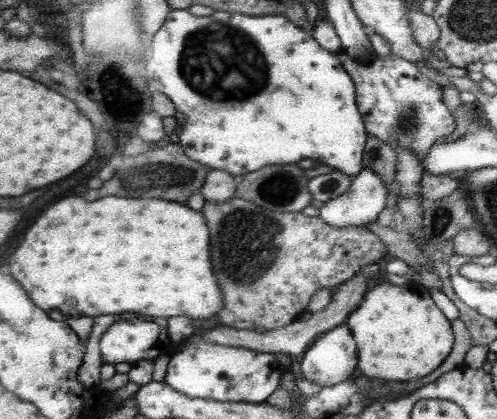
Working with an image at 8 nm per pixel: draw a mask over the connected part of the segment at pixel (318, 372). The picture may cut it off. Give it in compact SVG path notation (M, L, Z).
M345 323L318 337L302 358L303 378L322 387L335 385L357 372L357 348Z

